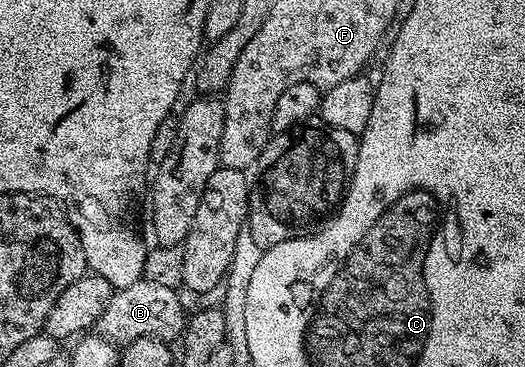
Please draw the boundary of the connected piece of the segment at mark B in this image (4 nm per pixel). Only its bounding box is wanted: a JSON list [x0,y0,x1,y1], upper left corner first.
[95,281,186,348]

